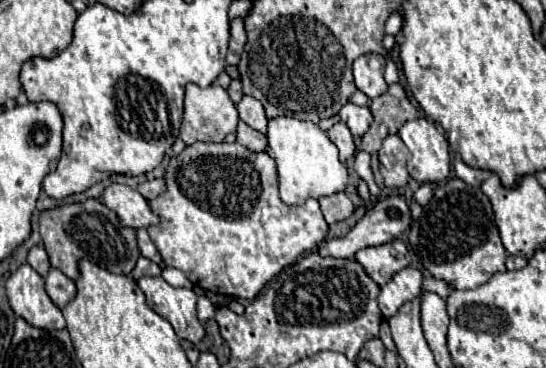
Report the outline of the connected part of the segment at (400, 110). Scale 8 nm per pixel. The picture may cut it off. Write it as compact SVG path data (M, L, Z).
M395 83L395 85L389 87L387 93L383 93L381 97L375 97L371 101L371 113L375 117L375 121L369 127L369 131L361 137L361 149L369 151L371 167L373 167L373 173L375 173L375 181L379 183L379 187L383 187L383 179L381 179L381 173L379 173L377 151L381 149L383 139L387 135L397 133L399 127L405 121L419 117L419 111L407 99L405 89L399 83Z

